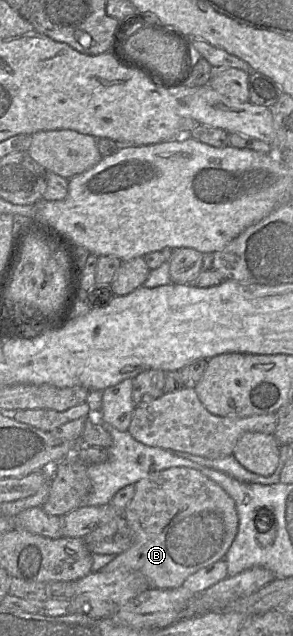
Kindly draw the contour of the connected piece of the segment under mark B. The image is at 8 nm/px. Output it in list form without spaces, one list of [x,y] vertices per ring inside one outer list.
[[[172,467],[154,472],[134,485],[134,496],[121,512],[131,530],[131,545],[100,572],[135,570],[146,576],[151,588],[172,589],[182,587],[188,576],[224,558],[238,531],[238,515],[234,500],[218,484],[197,470]]]

